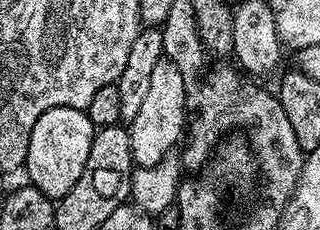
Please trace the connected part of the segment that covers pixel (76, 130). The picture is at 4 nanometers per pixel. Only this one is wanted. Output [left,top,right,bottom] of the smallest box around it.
[23,107,98,201]

